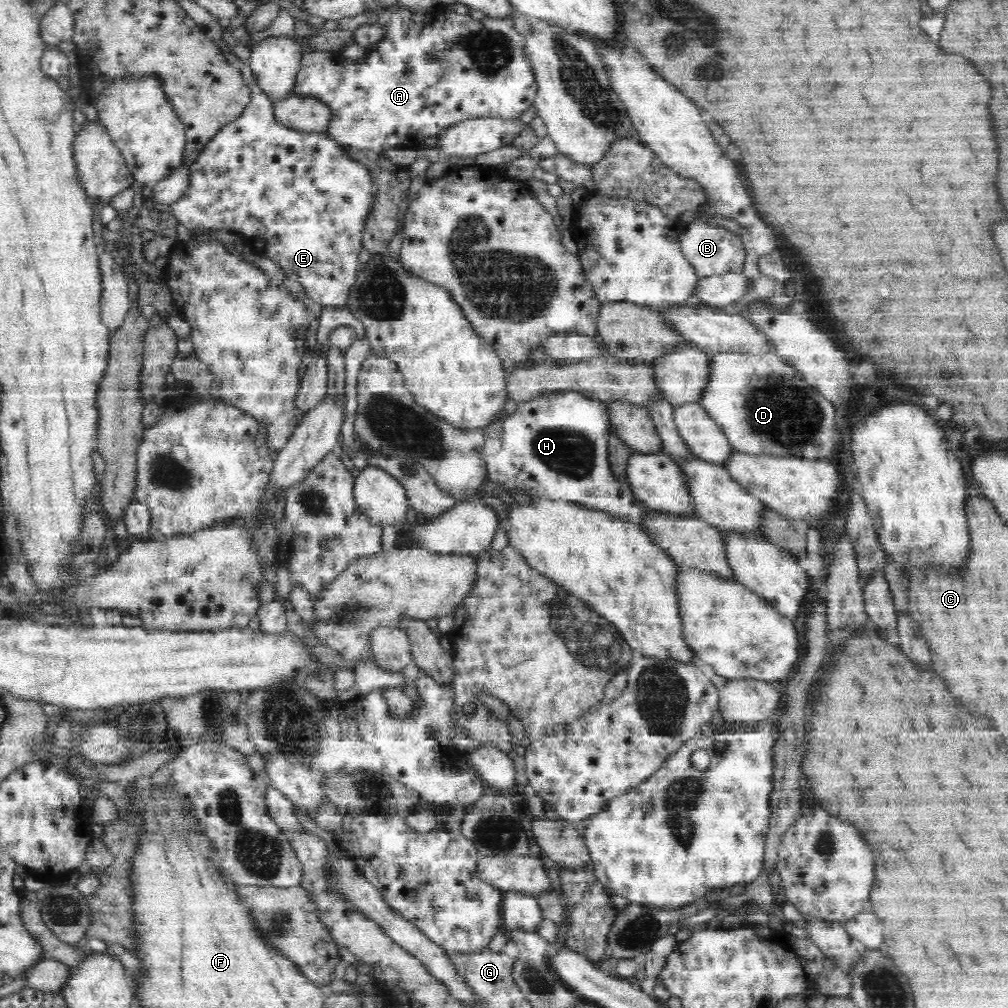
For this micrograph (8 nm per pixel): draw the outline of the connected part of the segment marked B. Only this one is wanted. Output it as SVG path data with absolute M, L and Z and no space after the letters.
M690 221L680 236L680 246L684 256L694 265L702 278L720 276L726 272L743 272L746 249L744 249L738 235L725 227Z

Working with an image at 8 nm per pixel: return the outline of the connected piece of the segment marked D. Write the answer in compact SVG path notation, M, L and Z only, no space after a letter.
M722 353L713 355L712 370L710 375L710 384L708 384L708 389L704 392L704 398L699 402L708 413L710 417L718 421L722 425L722 429L727 434L730 442L734 445L734 449L737 452L747 453L750 455L773 455L780 457L788 456L798 456L805 457L808 459L832 459L834 452L841 448L838 446L838 430L837 430L837 412L835 405L830 403L826 398L823 398L819 393L818 389L807 384L797 368L794 368L791 364L788 364L783 356L778 353L768 353L756 356L750 356L745 354L732 354L732 353Z

